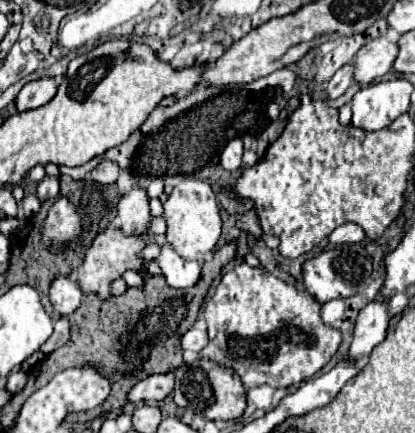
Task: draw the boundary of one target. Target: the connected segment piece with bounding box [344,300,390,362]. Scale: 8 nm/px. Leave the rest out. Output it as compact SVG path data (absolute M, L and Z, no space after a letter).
M380 300L370 302L358 314L354 340L352 340L344 358L350 360L350 362L360 362L364 356L368 356L372 352L372 348L386 338L388 322L390 322L388 304L380 302Z

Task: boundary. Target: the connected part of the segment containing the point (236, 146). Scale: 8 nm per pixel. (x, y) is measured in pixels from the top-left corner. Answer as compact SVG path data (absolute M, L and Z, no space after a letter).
M240 138L230 140L228 146L224 148L222 156L220 156L220 164L222 164L226 170L238 170L238 168L242 166L242 152L244 152L242 140L240 140Z

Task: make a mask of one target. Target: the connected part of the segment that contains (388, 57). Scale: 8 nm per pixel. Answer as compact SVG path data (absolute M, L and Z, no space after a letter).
M386 36L368 42L352 58L354 82L366 86L376 78L382 78L392 70L392 62L396 60L396 54L398 54L396 42L390 42Z

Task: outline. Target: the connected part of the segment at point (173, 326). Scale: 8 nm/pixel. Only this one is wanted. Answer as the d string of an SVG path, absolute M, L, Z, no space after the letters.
M236 240L224 244L214 252L214 258L204 262L200 282L188 290L170 288L164 276L150 276L144 272L144 286L142 288L128 288L122 296L112 296L110 300L100 302L96 294L88 294L78 310L68 316L70 318L70 340L52 352L38 370L28 374L26 392L34 392L46 382L52 380L54 374L66 368L82 368L94 366L102 376L110 378L110 396L104 402L102 410L118 410L128 404L128 392L134 384L144 380L150 374L176 370L182 366L182 350L180 340L182 336L194 326L198 310L204 302L204 296L220 274L222 266L228 264L236 256Z

